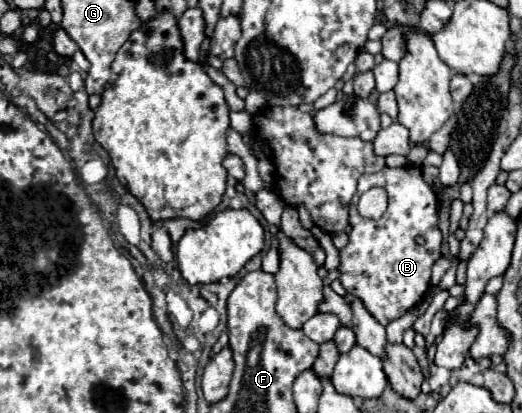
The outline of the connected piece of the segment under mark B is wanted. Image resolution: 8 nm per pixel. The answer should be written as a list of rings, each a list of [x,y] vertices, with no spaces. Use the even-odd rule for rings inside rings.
[[[383,168],[381,172],[361,176],[359,188],[349,204],[349,216],[353,230],[349,232],[349,244],[341,250],[339,280],[349,294],[363,302],[363,306],[375,316],[375,320],[379,320],[379,324],[387,326],[409,312],[427,294],[431,284],[431,266],[437,258],[441,258],[437,194],[423,180],[419,168]],[[373,186],[387,190],[389,206],[379,220],[363,218],[357,212],[359,196]],[[417,236],[421,236],[425,242],[417,244]]]

